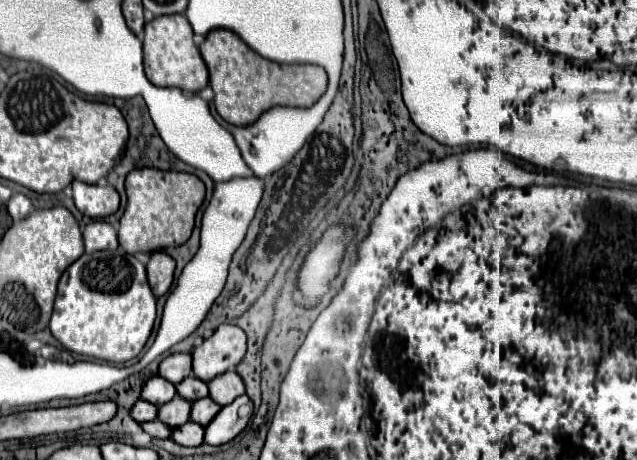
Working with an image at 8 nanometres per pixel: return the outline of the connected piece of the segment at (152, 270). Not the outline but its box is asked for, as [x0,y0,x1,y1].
[146,252,176,296]

